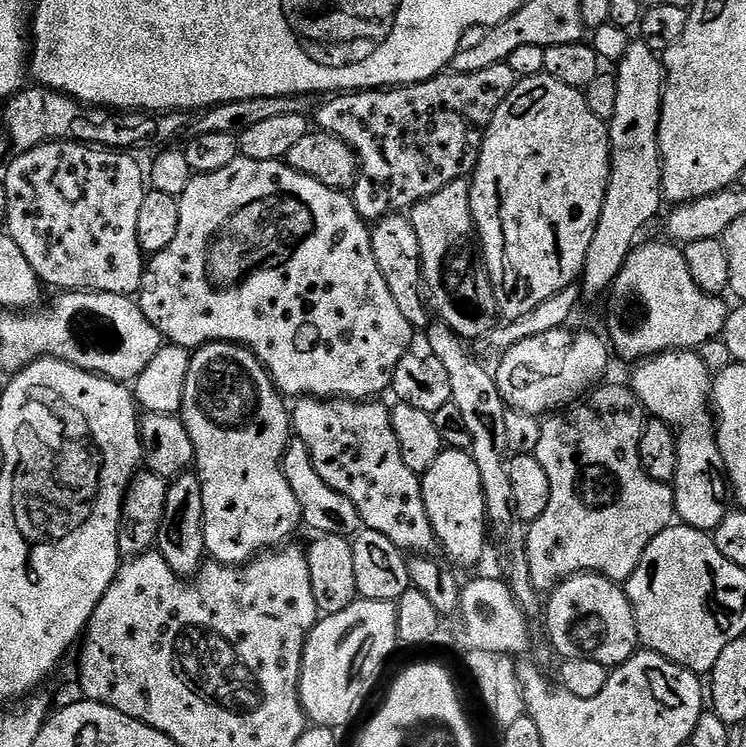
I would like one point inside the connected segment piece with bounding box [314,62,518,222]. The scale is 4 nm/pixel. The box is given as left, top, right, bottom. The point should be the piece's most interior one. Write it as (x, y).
(411, 141)

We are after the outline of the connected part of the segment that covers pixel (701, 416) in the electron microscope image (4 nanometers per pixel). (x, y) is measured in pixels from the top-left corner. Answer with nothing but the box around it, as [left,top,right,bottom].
[630,350,730,533]

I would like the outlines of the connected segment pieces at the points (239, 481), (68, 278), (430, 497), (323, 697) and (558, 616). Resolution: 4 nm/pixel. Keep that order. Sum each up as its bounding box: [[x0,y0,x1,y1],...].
[[178,344,302,566],[4,140,146,297],[420,447,490,564],[300,598,398,730],[544,572,640,669]]

